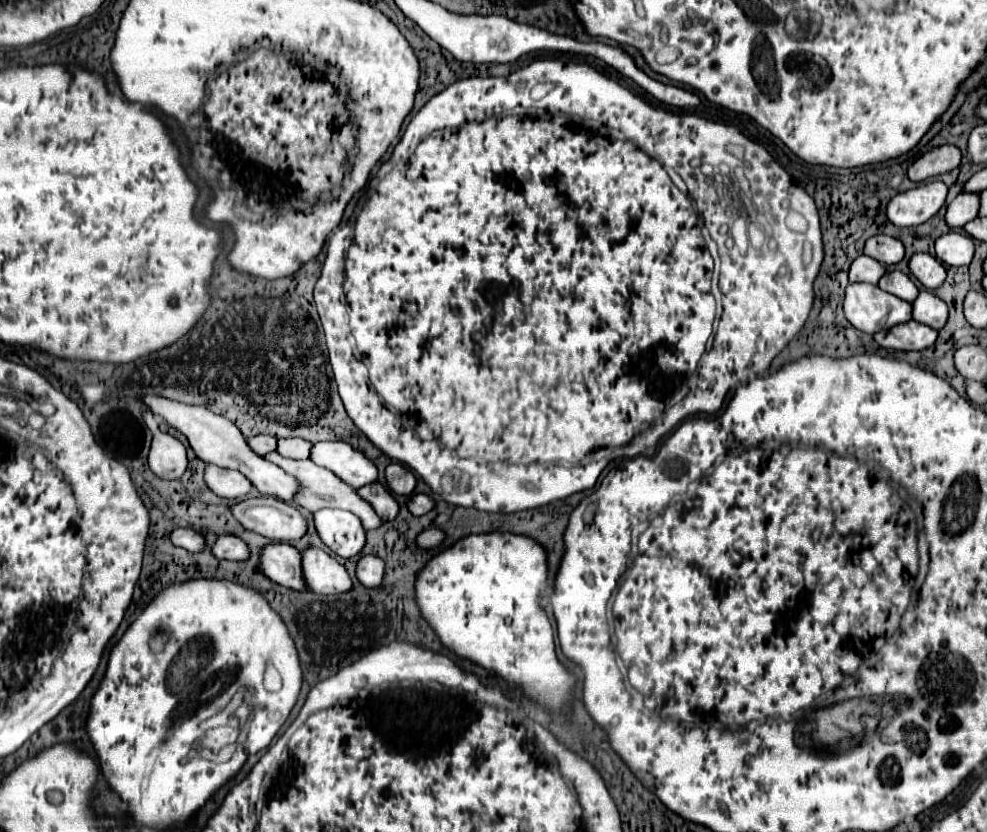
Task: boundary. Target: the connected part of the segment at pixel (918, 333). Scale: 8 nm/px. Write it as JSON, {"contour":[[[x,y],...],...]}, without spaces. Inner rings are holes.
{"contour":[[[905,321],[905,323],[899,323],[899,325],[887,329],[887,331],[879,331],[877,335],[873,335],[873,339],[883,349],[921,351],[935,343],[937,331],[923,323],[917,323],[917,321]]]}

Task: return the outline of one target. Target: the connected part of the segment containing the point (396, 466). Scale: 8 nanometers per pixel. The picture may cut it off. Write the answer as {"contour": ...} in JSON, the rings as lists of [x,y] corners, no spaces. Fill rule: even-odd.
{"contour":[[[391,463],[385,469],[385,479],[387,479],[389,489],[397,495],[409,495],[409,493],[413,493],[413,489],[417,485],[417,479],[415,479],[413,471],[407,469],[401,463]]]}

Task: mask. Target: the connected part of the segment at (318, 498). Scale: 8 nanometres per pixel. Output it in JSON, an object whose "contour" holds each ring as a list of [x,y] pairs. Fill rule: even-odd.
{"contour":[[[279,453],[265,455],[265,459],[277,463],[283,471],[287,471],[287,473],[295,475],[297,479],[301,479],[301,483],[303,483],[303,491],[299,493],[297,499],[293,499],[299,507],[305,507],[305,509],[309,509],[309,511],[313,511],[313,513],[319,511],[319,509],[325,509],[325,507],[331,507],[331,509],[345,509],[345,511],[355,513],[355,515],[361,519],[361,523],[363,523],[365,529],[377,529],[377,527],[381,527],[383,521],[377,517],[377,513],[373,511],[373,507],[371,507],[365,499],[361,499],[353,487],[349,487],[347,483],[341,483],[341,479],[339,479],[335,473],[331,473],[329,469],[315,465],[311,459],[297,461],[297,459],[281,457]]]}

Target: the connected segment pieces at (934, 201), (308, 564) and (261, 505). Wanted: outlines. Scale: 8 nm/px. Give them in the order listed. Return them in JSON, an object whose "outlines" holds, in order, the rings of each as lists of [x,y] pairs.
{"outlines":[[[[927,181],[915,189],[895,195],[887,205],[887,219],[897,227],[915,227],[929,221],[945,203],[947,185]]],[[[321,549],[303,551],[303,575],[307,579],[309,591],[339,595],[353,589],[347,569]]],[[[277,497],[245,499],[231,507],[237,521],[277,543],[297,541],[307,533],[307,519],[287,501]]]]}

